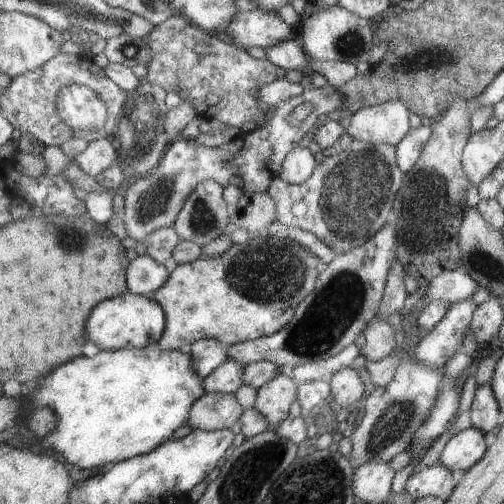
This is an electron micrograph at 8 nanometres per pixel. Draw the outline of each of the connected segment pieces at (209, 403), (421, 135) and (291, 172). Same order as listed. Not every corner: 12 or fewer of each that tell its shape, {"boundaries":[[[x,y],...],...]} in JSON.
{"boundaries":[[[203,393],[185,425],[230,428],[243,410],[234,393]],[[430,125],[410,128],[394,145],[404,174],[419,158]],[[298,144],[283,158],[277,177],[300,184],[315,165],[309,149]]]}

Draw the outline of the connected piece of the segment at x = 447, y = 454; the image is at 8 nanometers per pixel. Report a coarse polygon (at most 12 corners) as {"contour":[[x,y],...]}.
{"contour":[[467,427],[443,446],[437,464],[469,470],[487,450],[484,433]]}

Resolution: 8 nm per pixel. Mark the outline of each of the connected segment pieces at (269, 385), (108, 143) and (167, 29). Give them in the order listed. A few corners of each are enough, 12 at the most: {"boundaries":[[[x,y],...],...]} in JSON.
{"boundaries":[[[288,371],[256,389],[252,407],[268,423],[287,418],[297,387]],[[111,137],[89,141],[74,156],[81,172],[94,178],[114,164]],[[173,13],[144,79],[205,119],[259,125],[285,69]]]}

